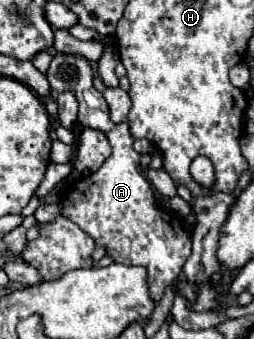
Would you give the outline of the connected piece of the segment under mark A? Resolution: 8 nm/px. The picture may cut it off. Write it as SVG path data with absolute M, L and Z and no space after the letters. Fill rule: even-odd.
M120 123L108 131L108 141L112 145L112 155L96 173L78 181L72 187L72 193L68 191L62 215L80 225L96 241L96 245L106 247L108 255L114 257L116 263L146 267L150 295L154 301L160 301L166 285L176 281L182 273L192 251L192 241L184 231L182 221L178 227L174 217L156 207L152 185L138 171L140 155L132 149L134 139L128 125Z

